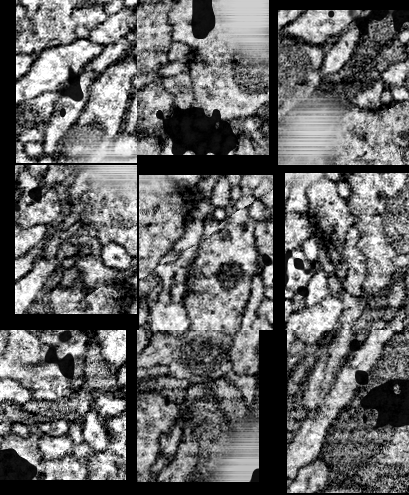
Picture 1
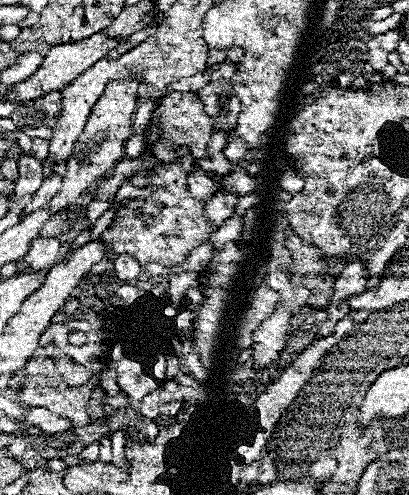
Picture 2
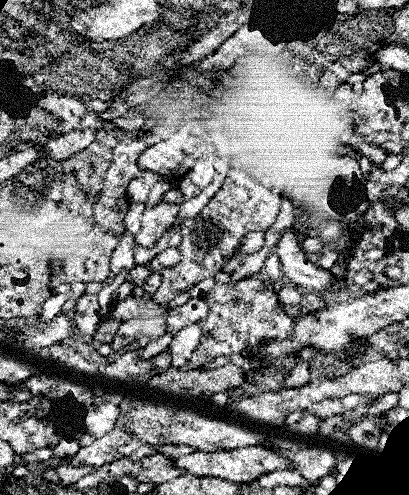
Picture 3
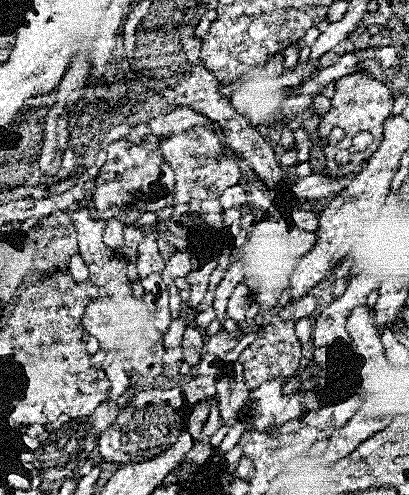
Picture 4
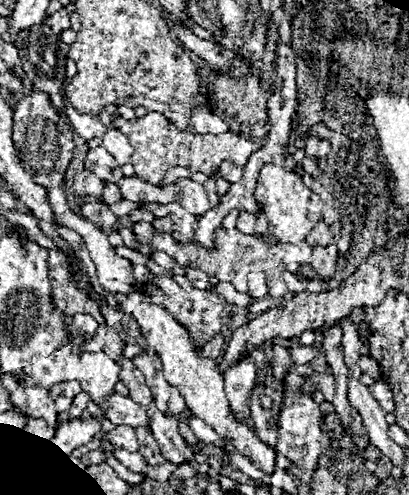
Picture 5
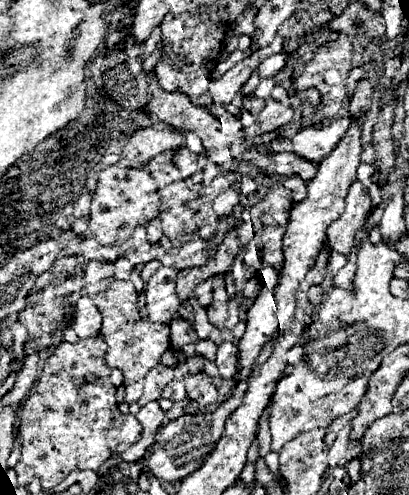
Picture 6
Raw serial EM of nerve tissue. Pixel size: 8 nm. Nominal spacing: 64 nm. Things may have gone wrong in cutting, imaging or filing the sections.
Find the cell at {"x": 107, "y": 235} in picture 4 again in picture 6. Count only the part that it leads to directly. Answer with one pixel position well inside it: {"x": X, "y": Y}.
{"x": 122, "y": 270}

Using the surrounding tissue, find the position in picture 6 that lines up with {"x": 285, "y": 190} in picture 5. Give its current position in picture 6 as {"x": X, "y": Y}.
{"x": 107, "y": 210}

